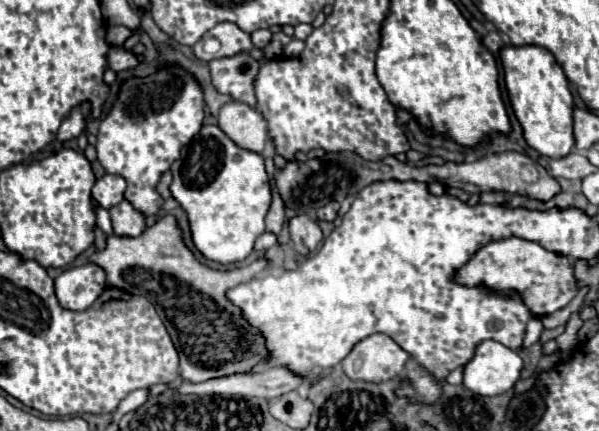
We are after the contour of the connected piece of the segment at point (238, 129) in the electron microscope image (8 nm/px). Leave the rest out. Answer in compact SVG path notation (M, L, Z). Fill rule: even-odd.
M229 102L219 112L219 128L235 142L239 148L261 154L267 142L267 122L257 108L241 102Z

